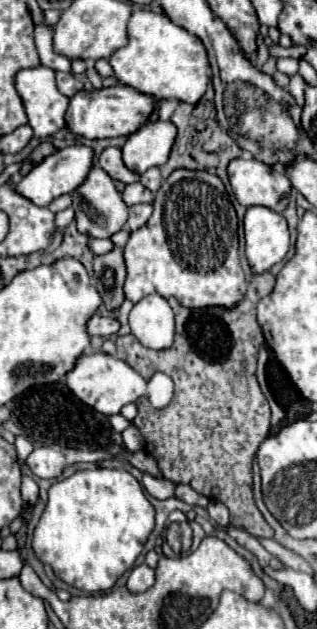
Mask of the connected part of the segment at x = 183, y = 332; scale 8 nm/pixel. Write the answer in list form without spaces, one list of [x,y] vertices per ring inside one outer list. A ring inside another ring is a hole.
[[[247,271],[247,291],[237,303],[237,307],[225,309],[225,307],[207,307],[207,309],[187,309],[181,307],[173,297],[169,299],[169,305],[175,313],[175,341],[169,349],[147,349],[143,347],[133,335],[117,337],[117,359],[125,361],[129,367],[133,367],[143,379],[149,379],[155,371],[167,373],[175,383],[175,395],[173,401],[165,409],[153,409],[147,401],[147,397],[139,397],[135,401],[137,405],[137,417],[131,421],[145,439],[145,449],[157,459],[157,465],[165,479],[169,479],[173,485],[187,483],[197,493],[203,493],[209,499],[221,501],[229,513],[231,513],[231,525],[237,529],[245,529],[247,533],[255,537],[273,537],[273,529],[263,519],[261,511],[255,505],[253,499],[253,457],[261,445],[261,441],[269,435],[269,403],[265,395],[261,393],[257,379],[255,379],[255,367],[257,367],[257,351],[263,345],[263,333],[255,317],[257,303],[267,297],[275,287],[275,277],[271,273],[251,273]]]

